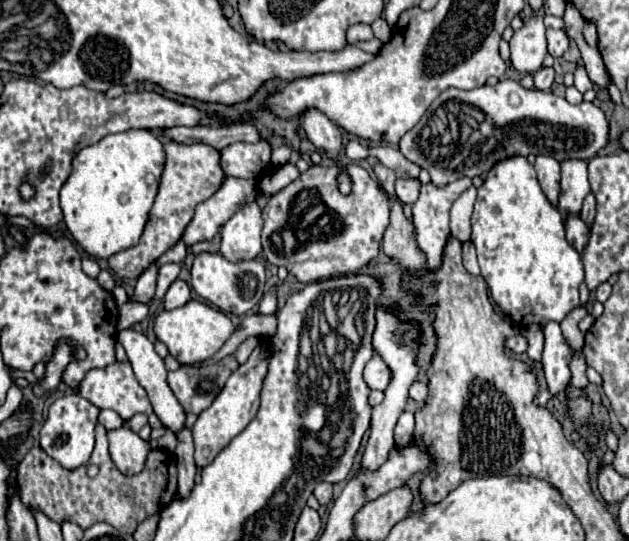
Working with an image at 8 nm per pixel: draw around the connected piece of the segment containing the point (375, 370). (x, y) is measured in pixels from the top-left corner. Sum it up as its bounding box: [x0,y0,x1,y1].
[364,356,390,390]

